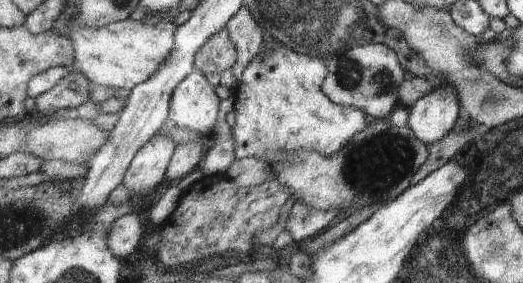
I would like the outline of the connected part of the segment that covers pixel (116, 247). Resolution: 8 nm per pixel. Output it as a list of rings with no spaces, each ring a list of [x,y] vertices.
[[[136,213],[124,215],[110,227],[109,245],[122,259],[134,254],[144,240],[146,228],[140,217],[141,215]]]

